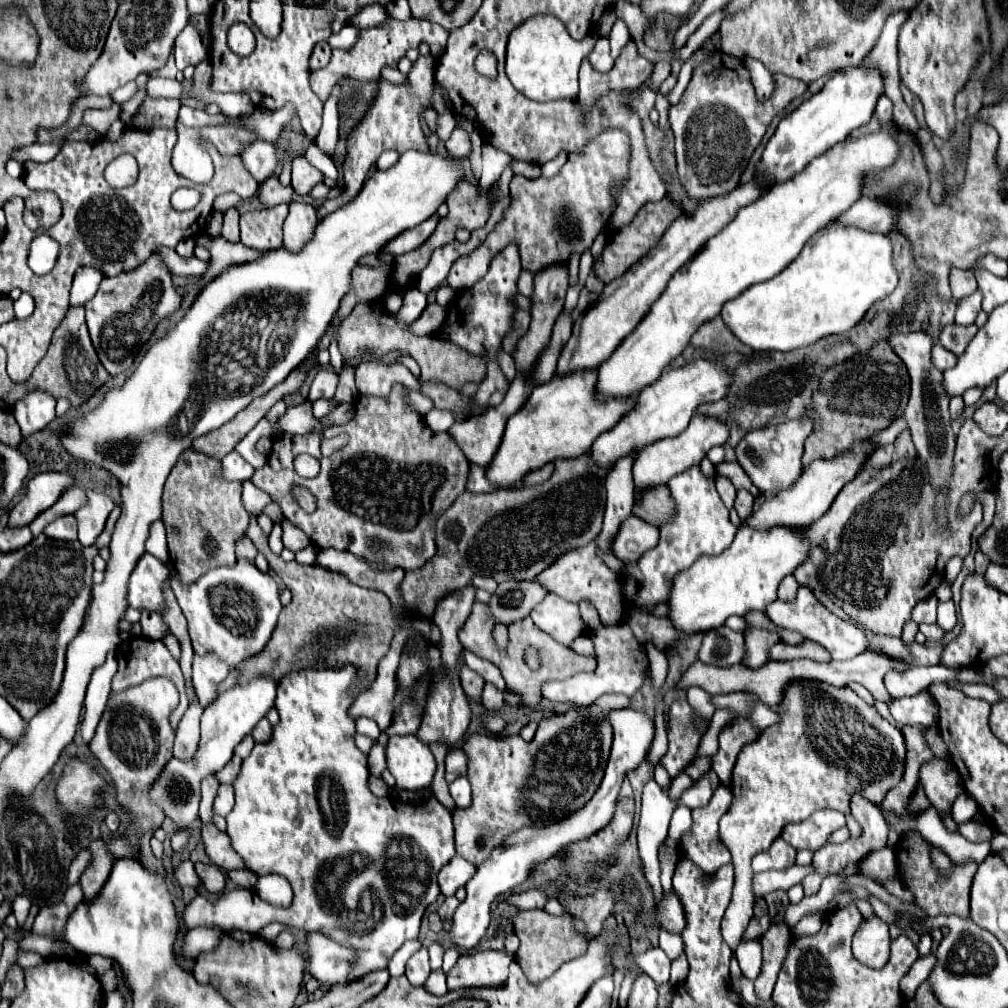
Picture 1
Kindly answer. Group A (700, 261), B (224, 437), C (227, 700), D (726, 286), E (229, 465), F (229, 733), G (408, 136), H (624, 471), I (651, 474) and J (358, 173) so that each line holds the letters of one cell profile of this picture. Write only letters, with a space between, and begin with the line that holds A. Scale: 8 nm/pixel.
A D
B
C F
E
G J
H
I

